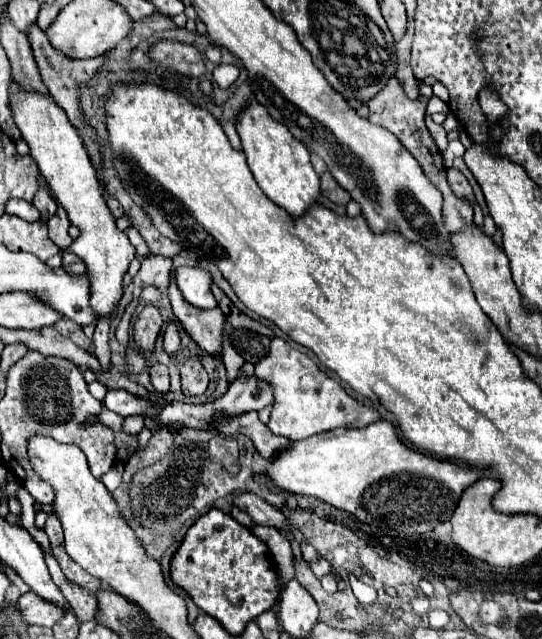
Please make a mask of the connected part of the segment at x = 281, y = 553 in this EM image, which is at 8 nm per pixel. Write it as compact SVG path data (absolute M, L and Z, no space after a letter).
M253 525L251 531L267 543L267 547L269 547L269 551L277 563L277 571L279 571L283 583L293 579L295 577L295 573L293 573L293 551L289 547L287 537L279 529L273 529L267 525Z

